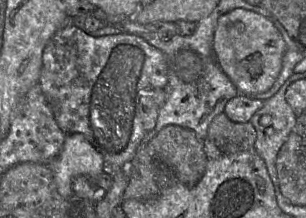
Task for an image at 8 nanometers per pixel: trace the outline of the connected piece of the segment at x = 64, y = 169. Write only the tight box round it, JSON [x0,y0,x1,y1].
[48,133,103,198]

